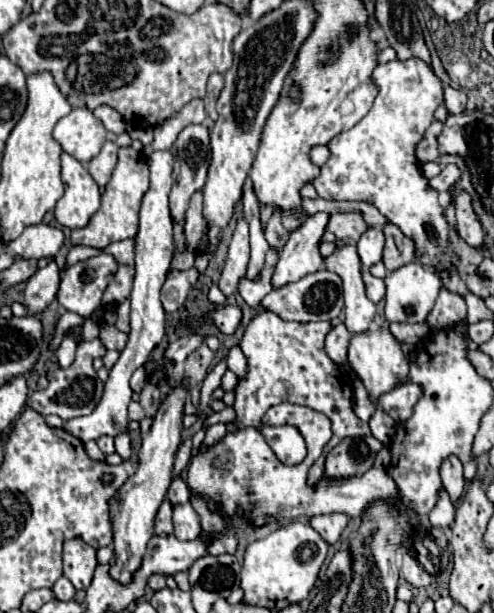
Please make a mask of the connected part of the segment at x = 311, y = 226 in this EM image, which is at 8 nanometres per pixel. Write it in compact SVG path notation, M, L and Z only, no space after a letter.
M323 211L315 213L307 217L303 227L291 233L275 267L273 287L283 287L291 281L299 281L301 277L321 269L323 257L319 253L319 243L325 233L329 217L331 215Z

